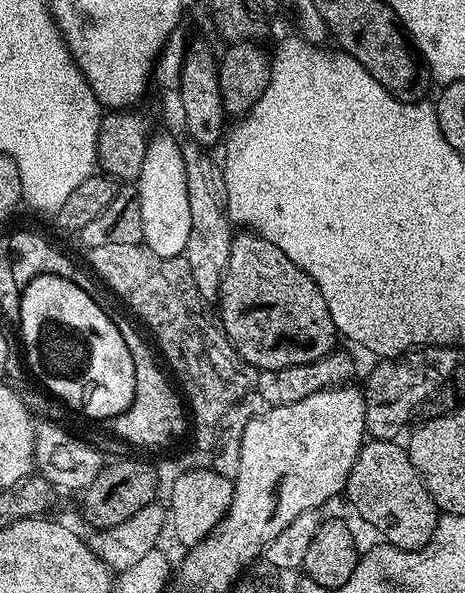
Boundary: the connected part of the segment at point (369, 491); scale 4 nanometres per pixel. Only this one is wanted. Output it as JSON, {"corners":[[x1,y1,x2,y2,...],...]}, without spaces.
{"corners":[[367,440,359,450,357,460,347,477,345,498,351,501,351,506,380,534,382,541,388,546,396,546,402,550,420,550,433,536,437,528,441,511,438,504,429,496,417,468,409,460,406,449,398,446,395,440]]}

